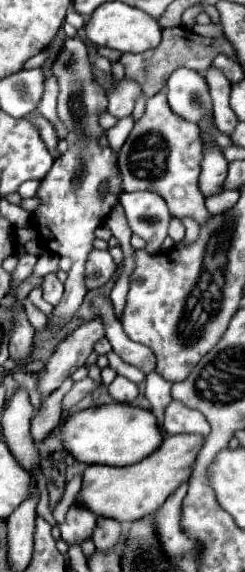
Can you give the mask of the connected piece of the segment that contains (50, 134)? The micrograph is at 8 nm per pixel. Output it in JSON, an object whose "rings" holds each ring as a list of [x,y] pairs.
{"rings":[[[36,112],[28,114],[26,118],[34,120],[34,124],[38,126],[38,130],[40,130],[40,134],[42,134],[42,140],[44,140],[46,148],[48,148],[50,152],[54,152],[56,146],[58,146],[58,134],[56,134],[56,128],[54,128],[48,120],[44,120],[40,114],[36,114]]]}

